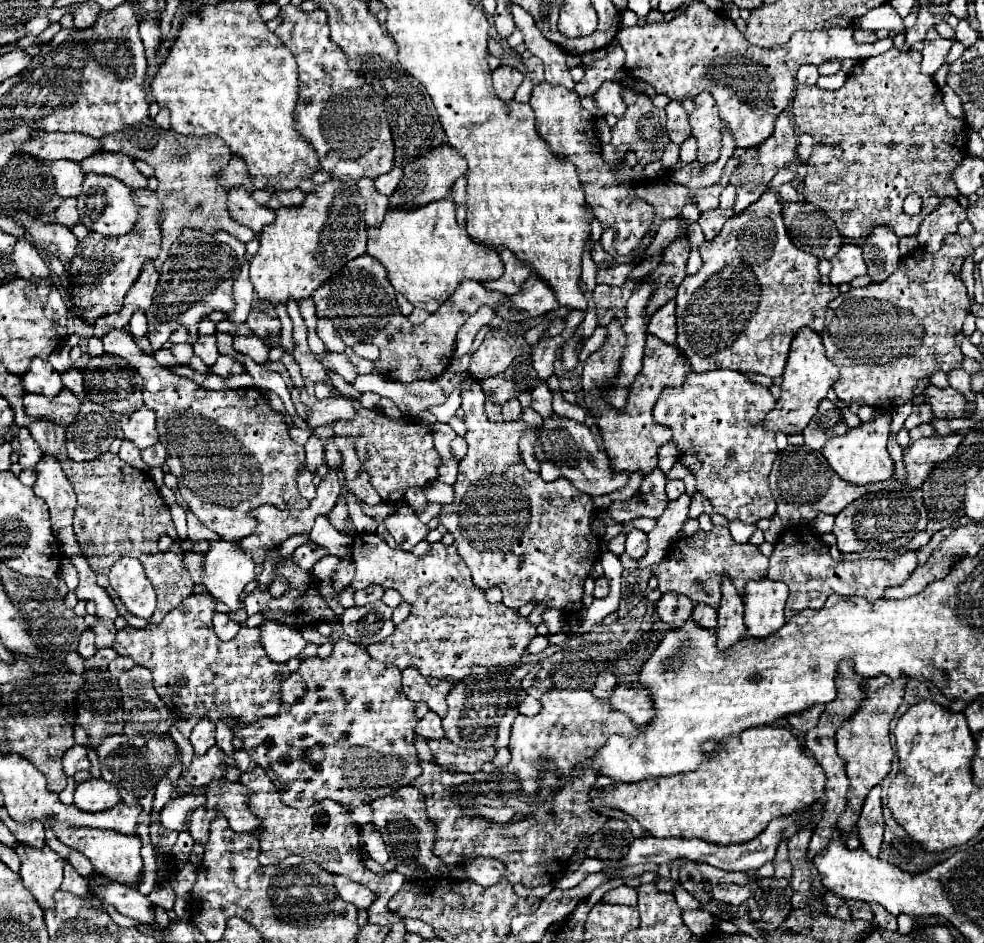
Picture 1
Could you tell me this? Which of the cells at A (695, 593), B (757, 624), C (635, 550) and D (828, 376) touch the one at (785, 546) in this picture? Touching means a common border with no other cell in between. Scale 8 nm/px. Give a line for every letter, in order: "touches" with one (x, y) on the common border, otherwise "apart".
A: touches (768, 567)
B: touches (788, 593)
C: apart
D: apart

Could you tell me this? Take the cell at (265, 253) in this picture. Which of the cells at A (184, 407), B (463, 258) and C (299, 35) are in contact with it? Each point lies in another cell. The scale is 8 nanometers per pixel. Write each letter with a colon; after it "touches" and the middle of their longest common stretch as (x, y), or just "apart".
A: apart
B: touches (366, 239)
C: touches (344, 181)

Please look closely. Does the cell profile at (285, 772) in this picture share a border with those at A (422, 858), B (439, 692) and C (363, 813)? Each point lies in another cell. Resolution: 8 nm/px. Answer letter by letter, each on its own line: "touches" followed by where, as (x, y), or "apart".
A: touches (389, 793)
B: touches (402, 689)
C: touches (359, 805)

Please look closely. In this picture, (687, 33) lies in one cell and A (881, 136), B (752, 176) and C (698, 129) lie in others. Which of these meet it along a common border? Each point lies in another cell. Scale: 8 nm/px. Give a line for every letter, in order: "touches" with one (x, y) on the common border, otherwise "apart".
A: touches (875, 55)
B: touches (771, 132)
C: touches (715, 103)

